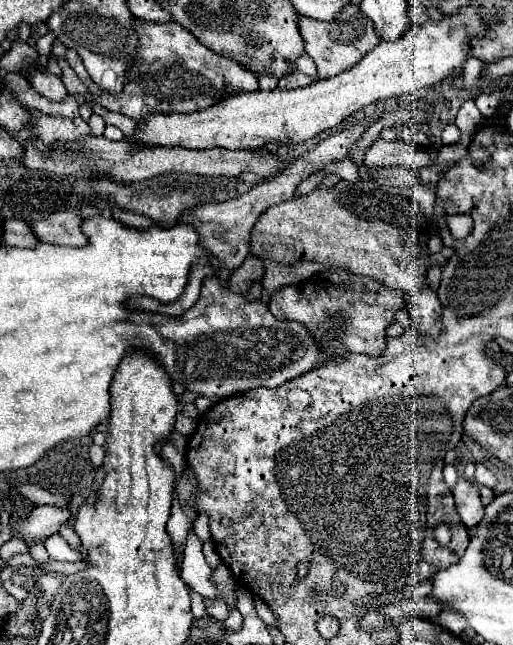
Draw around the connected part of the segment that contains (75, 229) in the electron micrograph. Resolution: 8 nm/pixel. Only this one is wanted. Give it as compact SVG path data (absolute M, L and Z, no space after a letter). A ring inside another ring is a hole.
M69 208L69 210L61 210L45 220L31 224L31 228L41 242L61 244L61 246L63 244L65 246L85 246L89 240L85 238L81 230L81 222L83 218L79 216L79 210Z

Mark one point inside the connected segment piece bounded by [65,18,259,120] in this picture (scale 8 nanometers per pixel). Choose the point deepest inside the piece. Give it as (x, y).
(177, 74)

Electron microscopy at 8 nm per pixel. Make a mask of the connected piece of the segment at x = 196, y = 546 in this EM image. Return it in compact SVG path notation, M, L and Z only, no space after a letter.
M193 528L189 530L187 542L185 542L183 550L183 566L181 566L181 578L187 582L187 586L191 590L195 590L197 594L205 596L205 598L223 598L217 590L217 586L209 580L211 576L211 566L205 562L203 556L203 542L197 538L197 534L193 532Z

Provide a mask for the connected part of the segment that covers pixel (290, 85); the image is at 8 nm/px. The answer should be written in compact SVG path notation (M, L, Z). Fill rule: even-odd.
M293 70L291 74L287 74L287 76L283 76L283 78L279 80L279 88L293 90L293 88L299 88L299 86L309 86L309 84L313 84L313 82L315 82L315 78L305 76L305 74Z

